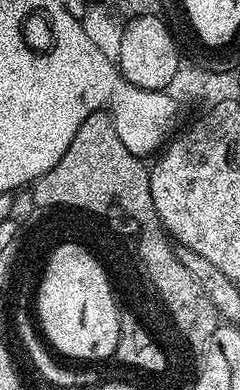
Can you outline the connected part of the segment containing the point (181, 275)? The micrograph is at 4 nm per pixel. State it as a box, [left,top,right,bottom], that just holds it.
[31,112,221,345]

